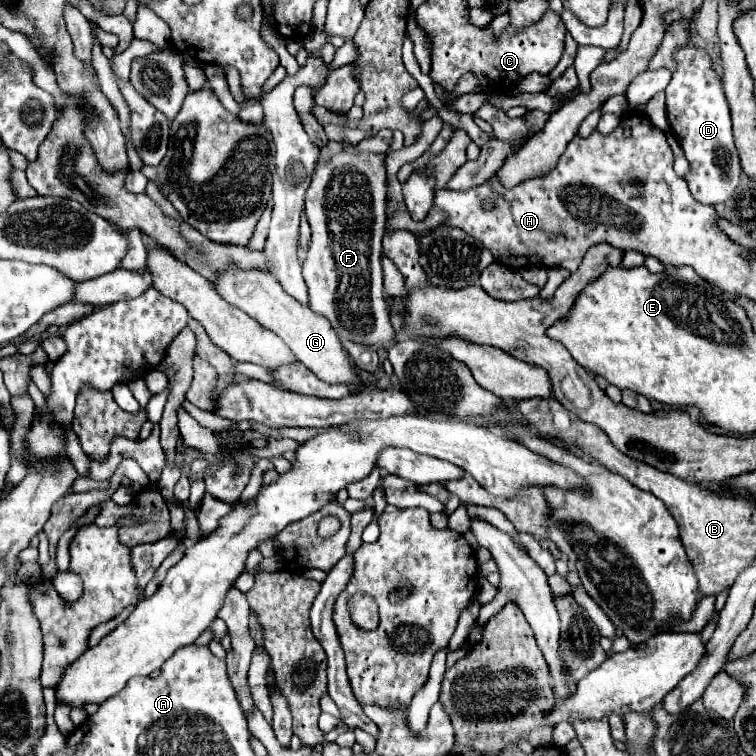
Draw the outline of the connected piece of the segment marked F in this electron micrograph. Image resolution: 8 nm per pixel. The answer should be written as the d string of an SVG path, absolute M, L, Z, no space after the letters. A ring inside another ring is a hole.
M341 152L327 162L317 160L311 184L305 192L305 216L311 226L311 246L303 262L303 278L309 288L311 310L325 316L337 330L339 338L359 342L365 346L391 346L393 328L383 296L383 268L381 268L381 238L385 234L385 168L383 154L349 154Z

